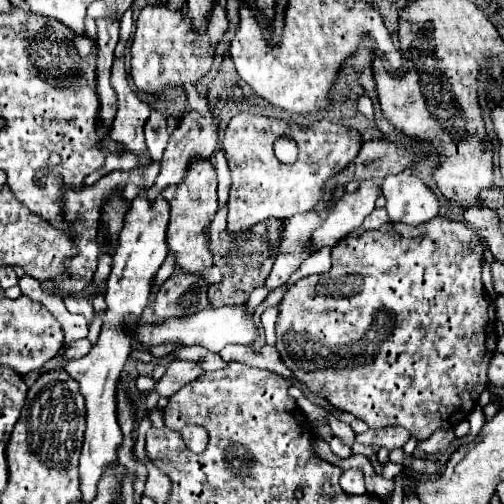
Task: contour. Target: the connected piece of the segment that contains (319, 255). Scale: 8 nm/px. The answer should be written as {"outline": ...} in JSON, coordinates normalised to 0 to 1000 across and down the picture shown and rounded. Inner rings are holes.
{"outline":[[[633,492],[633,500],[625,500],[625,508],[613,508],[597,532],[573,552],[569,563],[585,563],[589,556],[617,548],[617,544],[645,544],[657,532],[657,492]]]}

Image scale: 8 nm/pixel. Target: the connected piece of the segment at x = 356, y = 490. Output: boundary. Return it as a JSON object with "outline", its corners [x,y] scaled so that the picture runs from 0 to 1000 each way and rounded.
{"outline":[[[692,929],[677,940],[677,968],[688,980],[724,980],[724,940],[716,929]]]}

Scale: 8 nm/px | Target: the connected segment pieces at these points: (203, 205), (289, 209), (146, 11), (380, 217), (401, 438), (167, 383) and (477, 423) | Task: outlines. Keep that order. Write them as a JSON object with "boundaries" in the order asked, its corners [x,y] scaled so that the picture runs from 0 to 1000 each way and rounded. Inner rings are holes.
{"boundaries":[[[[387,310],[367,337],[367,353],[355,365],[331,369],[323,389],[335,393],[339,405],[339,437],[331,452],[331,484],[351,504],[351,528],[371,540],[399,544],[407,532],[423,524],[419,500],[411,492],[411,448],[419,444],[431,409],[431,337],[415,313]]],[[[474,226],[458,234],[438,282],[462,349],[450,405],[450,464],[466,468],[498,456],[506,444],[530,433],[565,437],[593,421],[617,417],[637,397],[645,361],[673,349],[704,317],[716,294],[704,270],[708,262],[692,262],[692,254],[657,246],[649,238],[637,238],[617,254],[593,254],[534,230]],[[558,266],[589,278],[593,313],[581,325],[558,325],[542,306],[542,278]]],[[[331,4],[288,12],[272,36],[268,75],[260,87],[260,155],[276,179],[315,187],[327,171],[391,167],[419,135],[423,91],[450,60],[450,24],[427,4],[411,28],[411,52],[391,60],[371,32],[371,16],[347,20]]],[[[744,413],[744,417],[728,429],[728,437],[720,437],[716,452],[720,452],[720,456],[744,456],[744,452],[768,444],[768,440],[772,440],[772,433],[768,433],[764,413]]],[[[776,845],[776,849],[752,849],[752,853],[730,853],[722,859],[708,861],[704,875],[756,889],[764,885],[768,893],[784,893],[784,889],[800,889],[812,873],[812,857],[804,849],[792,845]]],[[[339,714],[339,722],[331,726],[327,746],[312,758],[308,774],[323,786],[335,790],[347,774],[363,770],[367,762],[379,762],[383,754],[391,754],[403,742],[403,730],[395,718],[363,718],[363,714]]],[[[946,802],[942,810],[938,810],[938,817],[931,821],[931,841],[935,841],[935,849],[931,849],[931,861],[923,865],[923,873],[931,873],[931,869],[938,869],[946,857],[950,857],[950,849],[962,841],[962,825],[958,825],[958,810]]]]}

